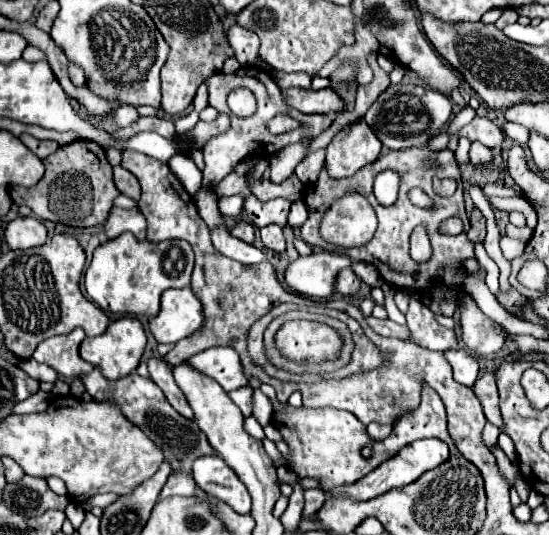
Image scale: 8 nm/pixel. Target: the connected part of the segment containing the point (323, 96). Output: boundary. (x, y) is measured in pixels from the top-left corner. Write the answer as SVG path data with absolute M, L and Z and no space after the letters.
M289 87L289 89L281 89L281 93L285 103L301 113L329 113L329 111L345 109L345 103L335 95L331 87L321 91Z

